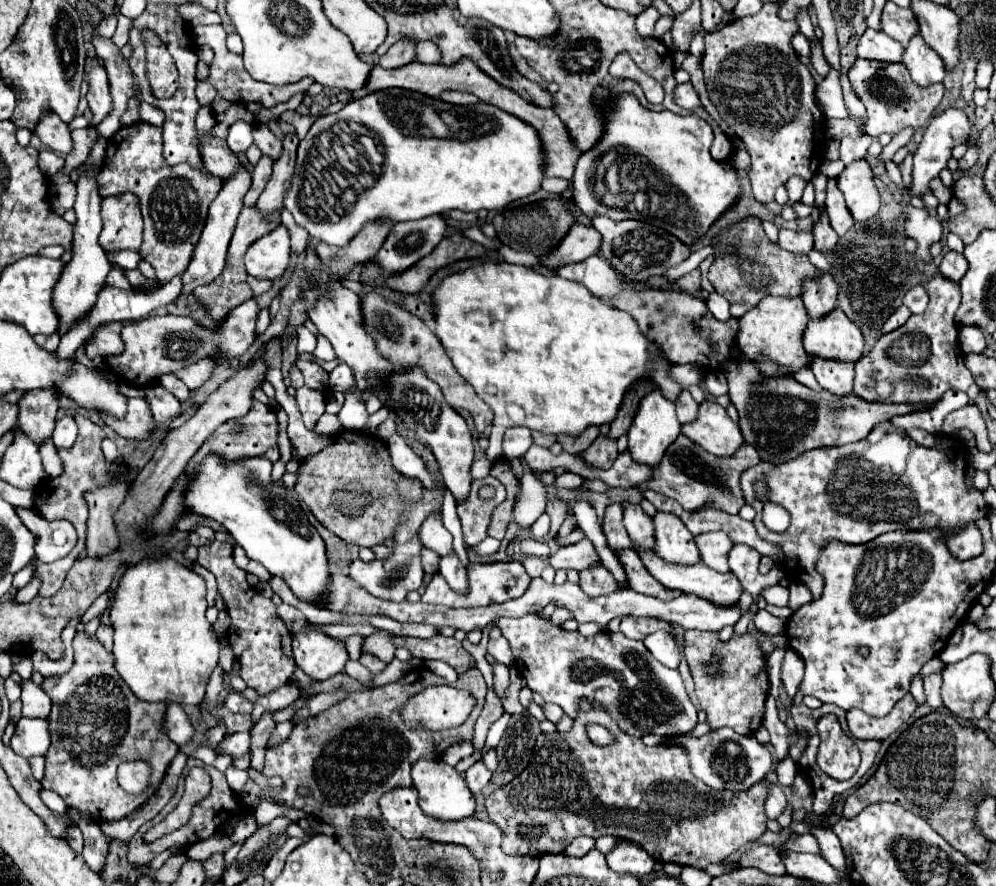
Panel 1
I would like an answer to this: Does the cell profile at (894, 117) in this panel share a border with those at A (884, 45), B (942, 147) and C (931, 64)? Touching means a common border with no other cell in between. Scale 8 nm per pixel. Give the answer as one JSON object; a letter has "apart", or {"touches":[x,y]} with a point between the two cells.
{"A":{"touches":[879,60]},"B":{"touches":[931,120]},"C":{"touches":[913,80]}}

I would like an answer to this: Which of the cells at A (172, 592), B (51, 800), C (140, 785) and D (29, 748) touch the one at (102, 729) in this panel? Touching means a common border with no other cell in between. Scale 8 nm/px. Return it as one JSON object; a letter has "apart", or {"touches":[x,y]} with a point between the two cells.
{"A":{"touches":[130,687]},"B":{"touches":[58,794]},"C":{"touches":[149,776]},"D":{"touches":[49,736]}}

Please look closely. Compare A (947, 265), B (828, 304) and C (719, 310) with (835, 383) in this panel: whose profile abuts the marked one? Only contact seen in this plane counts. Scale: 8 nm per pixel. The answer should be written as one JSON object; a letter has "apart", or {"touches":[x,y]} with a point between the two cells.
{"A":"apart","B":"apart","C":"apart"}

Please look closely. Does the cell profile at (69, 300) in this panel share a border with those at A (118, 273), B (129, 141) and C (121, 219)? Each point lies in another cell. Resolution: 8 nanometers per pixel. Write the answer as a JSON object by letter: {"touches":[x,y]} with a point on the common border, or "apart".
{"A":{"touches":[108,273]},"B":{"touches":[99,187]},"C":{"touches":[101,227]}}

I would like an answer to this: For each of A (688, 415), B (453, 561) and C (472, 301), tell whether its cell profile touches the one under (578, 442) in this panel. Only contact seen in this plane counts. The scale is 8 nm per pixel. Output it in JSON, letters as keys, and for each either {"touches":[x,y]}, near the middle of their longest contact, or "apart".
{"A":"apart","B":"apart","C":{"touches":[577,434]}}

